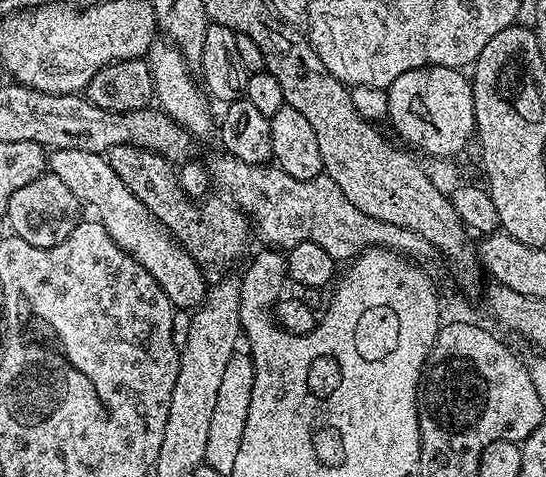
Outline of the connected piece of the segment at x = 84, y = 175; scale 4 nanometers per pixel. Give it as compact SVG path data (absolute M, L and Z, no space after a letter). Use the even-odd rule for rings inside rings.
M57 148L48 152L47 171L61 179L70 192L85 205L90 204L108 236L122 250L126 250L162 286L166 298L170 298L173 309L195 310L208 295L209 281L204 281L201 265L169 232L165 231L143 206L122 178L115 174L103 153Z

